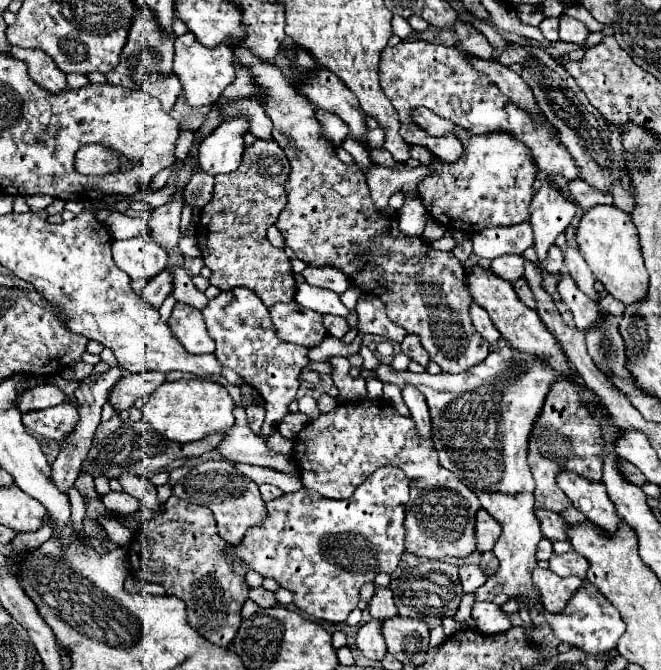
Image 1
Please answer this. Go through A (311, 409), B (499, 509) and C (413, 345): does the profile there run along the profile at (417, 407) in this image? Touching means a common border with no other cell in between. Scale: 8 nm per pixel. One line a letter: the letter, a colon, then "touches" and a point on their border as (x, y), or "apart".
A: apart
B: touches (426, 404)
C: apart

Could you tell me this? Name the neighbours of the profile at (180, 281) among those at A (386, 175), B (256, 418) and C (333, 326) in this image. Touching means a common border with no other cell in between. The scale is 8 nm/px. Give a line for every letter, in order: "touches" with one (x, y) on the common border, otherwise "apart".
A: apart
B: apart
C: apart

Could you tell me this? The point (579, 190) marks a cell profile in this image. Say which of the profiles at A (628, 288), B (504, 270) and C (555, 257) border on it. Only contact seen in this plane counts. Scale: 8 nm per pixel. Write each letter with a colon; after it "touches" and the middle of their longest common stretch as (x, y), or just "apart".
A: touches (598, 204)
B: apart
C: apart

